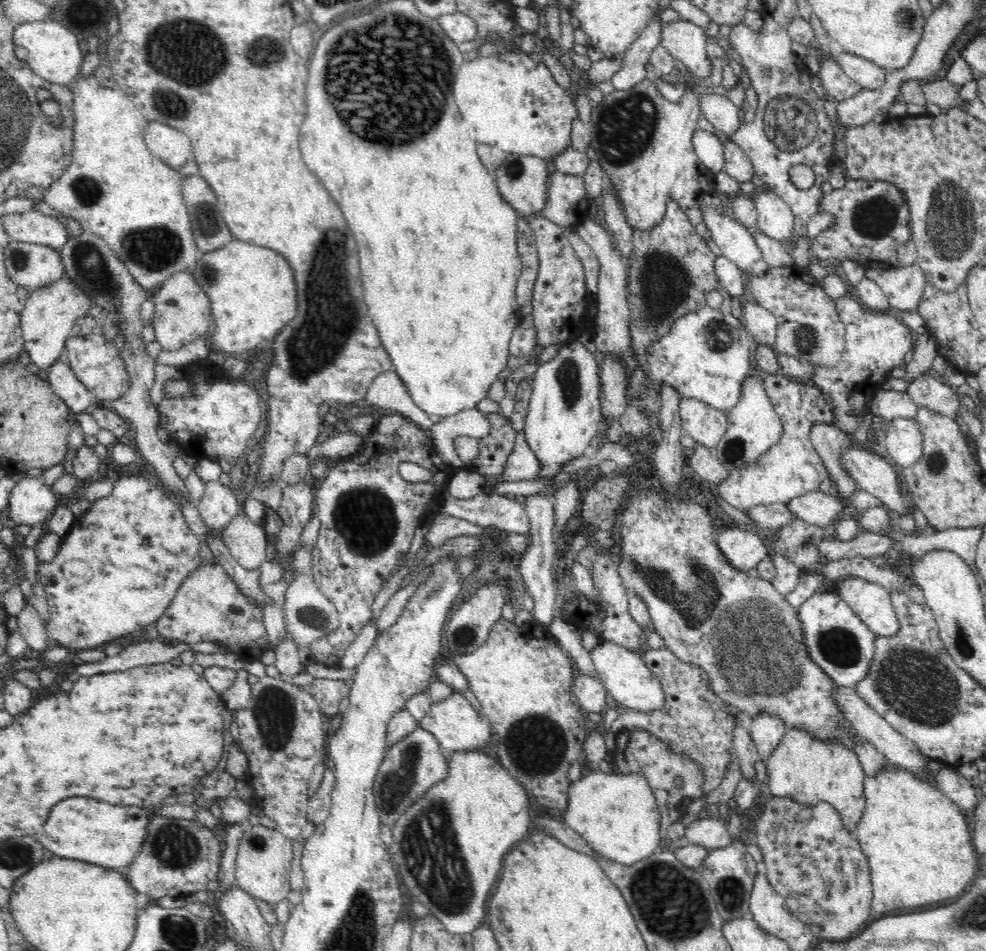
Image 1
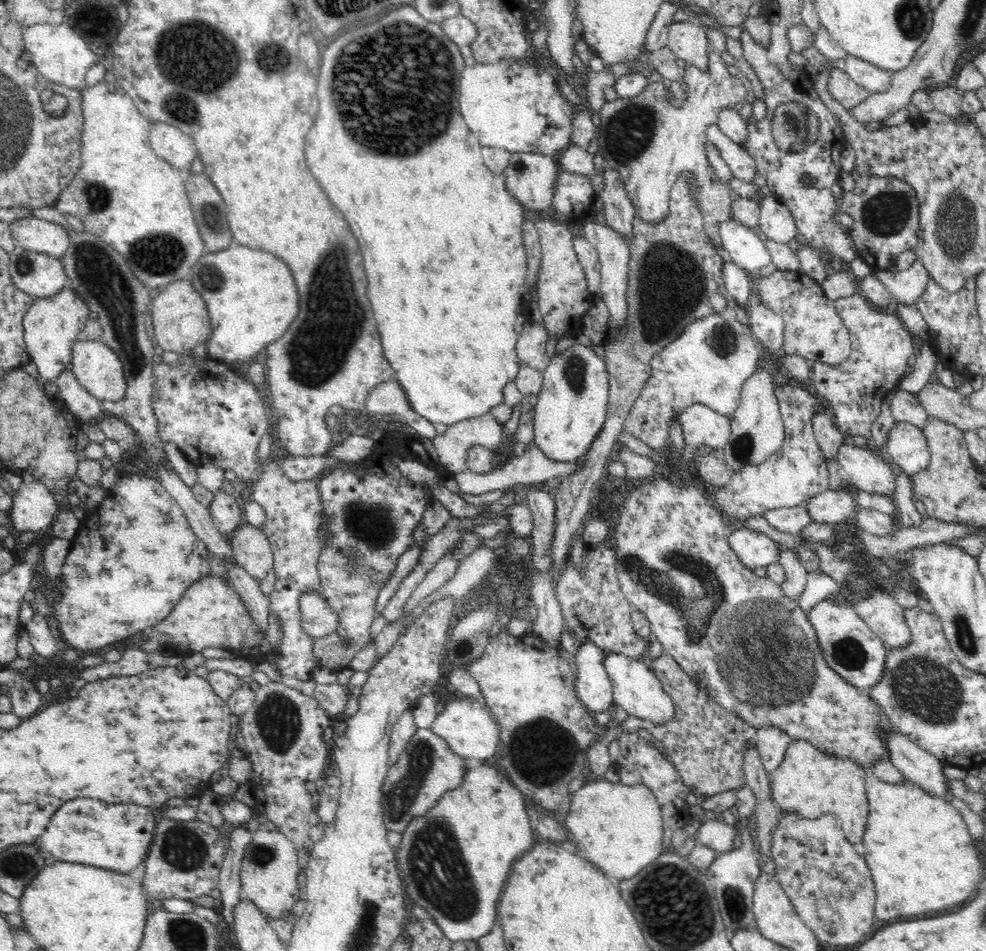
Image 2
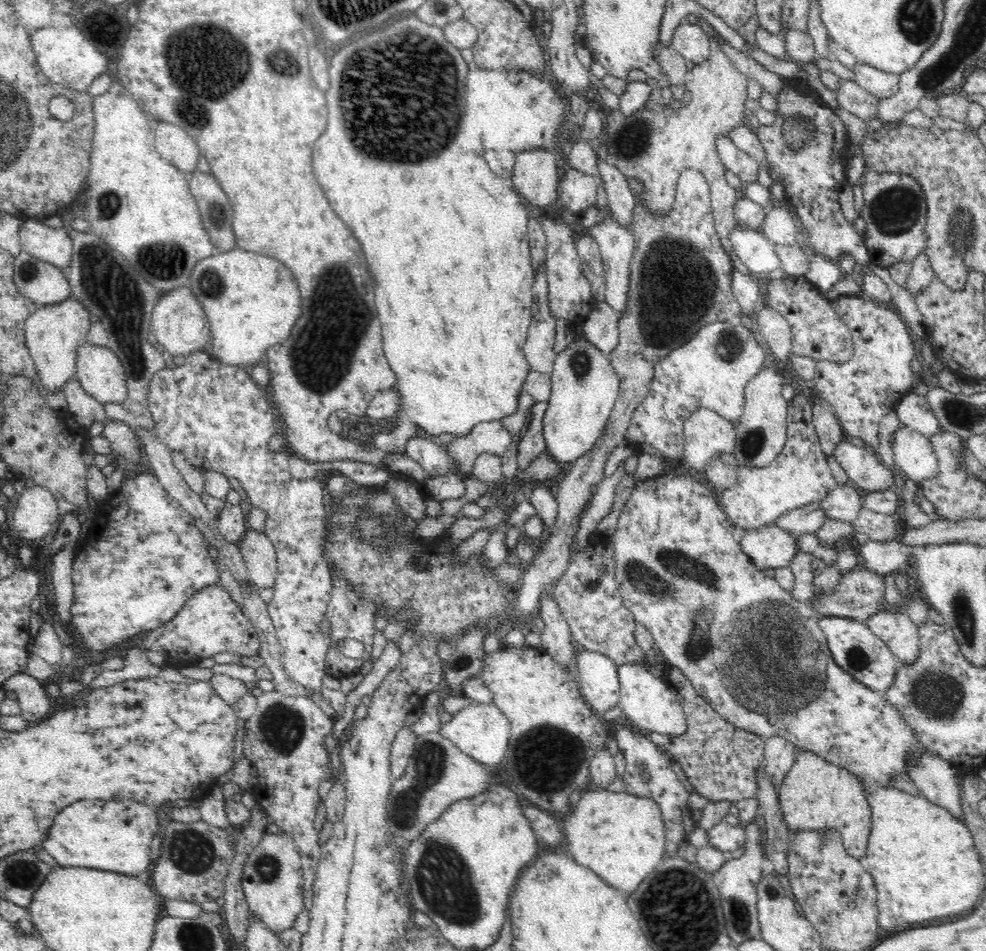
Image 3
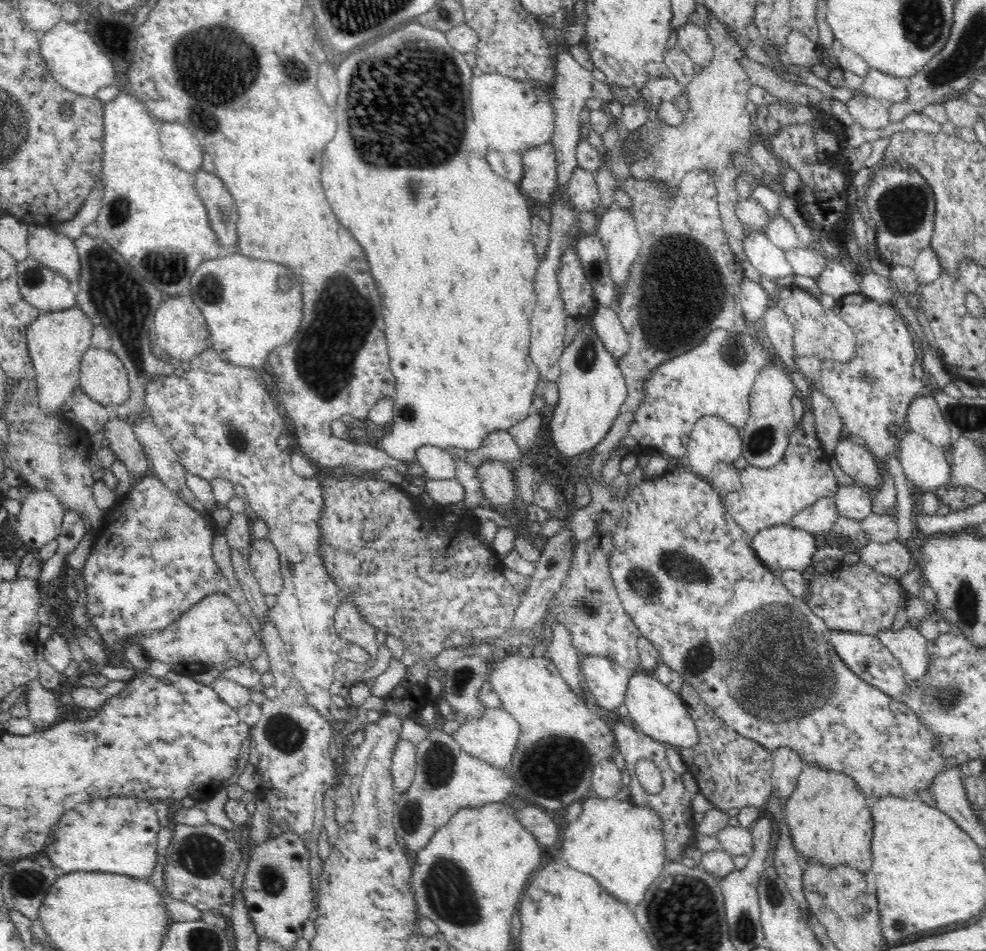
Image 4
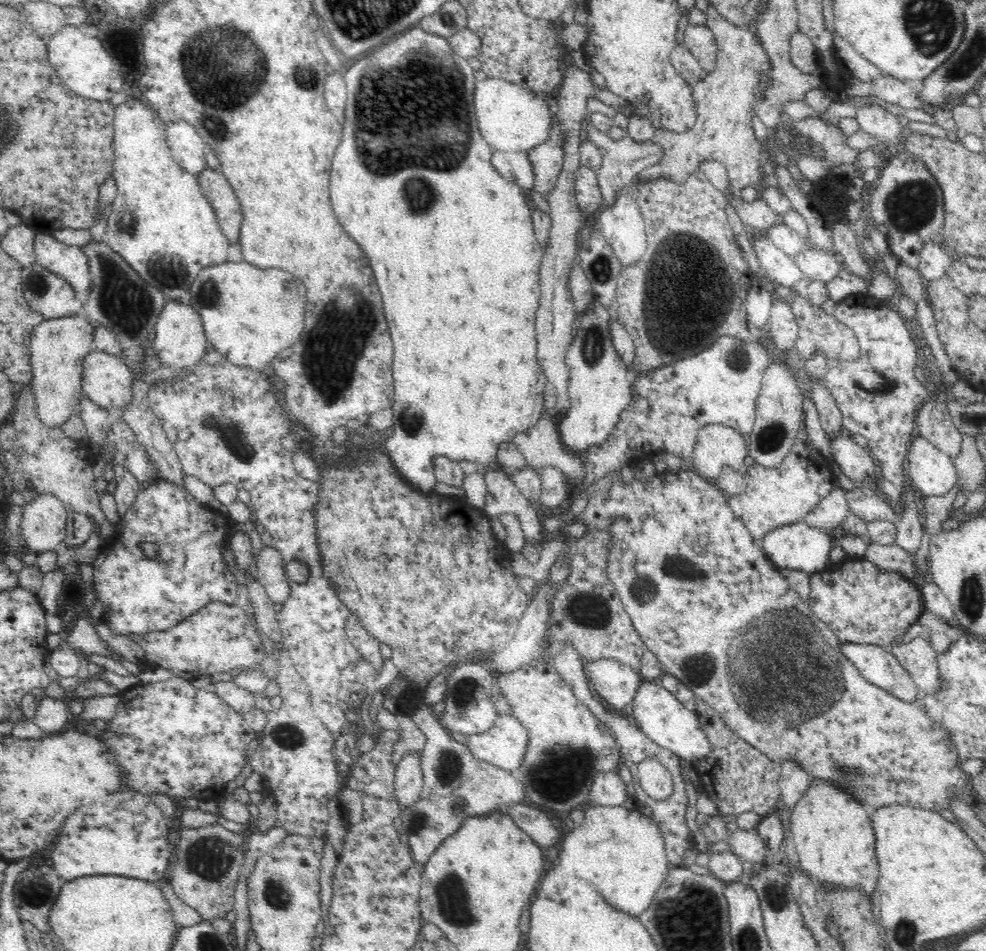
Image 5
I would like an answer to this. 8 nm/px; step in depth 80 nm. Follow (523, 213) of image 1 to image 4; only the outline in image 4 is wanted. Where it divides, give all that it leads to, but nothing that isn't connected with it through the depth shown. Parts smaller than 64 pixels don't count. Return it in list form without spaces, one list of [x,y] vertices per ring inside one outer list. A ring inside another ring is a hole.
[[[552,142],[521,152],[524,178],[519,188],[542,203],[551,202],[557,187],[556,149]]]

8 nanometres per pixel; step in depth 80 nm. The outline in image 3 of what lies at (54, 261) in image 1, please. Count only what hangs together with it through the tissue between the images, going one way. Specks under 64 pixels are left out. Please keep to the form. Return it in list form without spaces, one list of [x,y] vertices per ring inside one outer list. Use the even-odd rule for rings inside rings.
[[[22,250],[18,256],[14,257],[14,276],[16,286],[20,294],[24,294],[29,298],[37,307],[44,307],[47,305],[56,305],[58,302],[65,301],[66,298],[71,296],[71,288],[69,280],[65,276],[62,268],[58,268],[53,264],[48,264],[26,251]]]

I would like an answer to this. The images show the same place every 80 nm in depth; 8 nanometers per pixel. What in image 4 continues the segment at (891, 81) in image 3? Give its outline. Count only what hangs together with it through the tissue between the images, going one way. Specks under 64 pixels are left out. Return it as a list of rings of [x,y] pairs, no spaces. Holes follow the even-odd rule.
[[[871,68],[862,78],[862,91],[883,104],[906,98],[906,78],[896,77]]]

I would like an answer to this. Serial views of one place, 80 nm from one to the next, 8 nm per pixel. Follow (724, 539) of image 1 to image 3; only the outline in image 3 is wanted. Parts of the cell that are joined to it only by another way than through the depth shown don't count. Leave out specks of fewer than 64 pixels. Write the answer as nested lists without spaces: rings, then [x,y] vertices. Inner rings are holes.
[[[770,524],[756,530],[748,530],[740,539],[742,551],[758,568],[770,571],[788,564],[801,552],[796,535]]]

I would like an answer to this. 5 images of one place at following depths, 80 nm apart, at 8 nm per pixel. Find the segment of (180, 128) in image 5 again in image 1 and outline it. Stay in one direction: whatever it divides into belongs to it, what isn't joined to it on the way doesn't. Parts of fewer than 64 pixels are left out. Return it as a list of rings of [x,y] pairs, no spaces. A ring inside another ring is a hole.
[[[148,122],[144,142],[150,152],[173,169],[179,169],[194,159],[189,135],[173,126]]]

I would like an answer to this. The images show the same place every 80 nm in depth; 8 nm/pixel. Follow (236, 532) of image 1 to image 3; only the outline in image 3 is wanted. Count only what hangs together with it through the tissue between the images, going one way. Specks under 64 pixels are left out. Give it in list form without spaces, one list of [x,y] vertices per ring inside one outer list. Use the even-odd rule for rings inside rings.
[[[246,530],[237,543],[250,581],[258,589],[272,588],[277,574],[276,551],[265,533]]]

